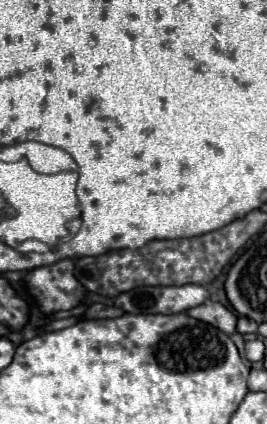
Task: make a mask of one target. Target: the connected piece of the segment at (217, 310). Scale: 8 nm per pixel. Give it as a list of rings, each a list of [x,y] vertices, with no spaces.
[[[204,302],[196,308],[190,308],[188,314],[196,320],[202,320],[206,324],[212,324],[214,328],[220,328],[226,334],[234,334],[236,332],[236,316],[232,310],[228,310],[226,306],[218,304],[218,302]]]

